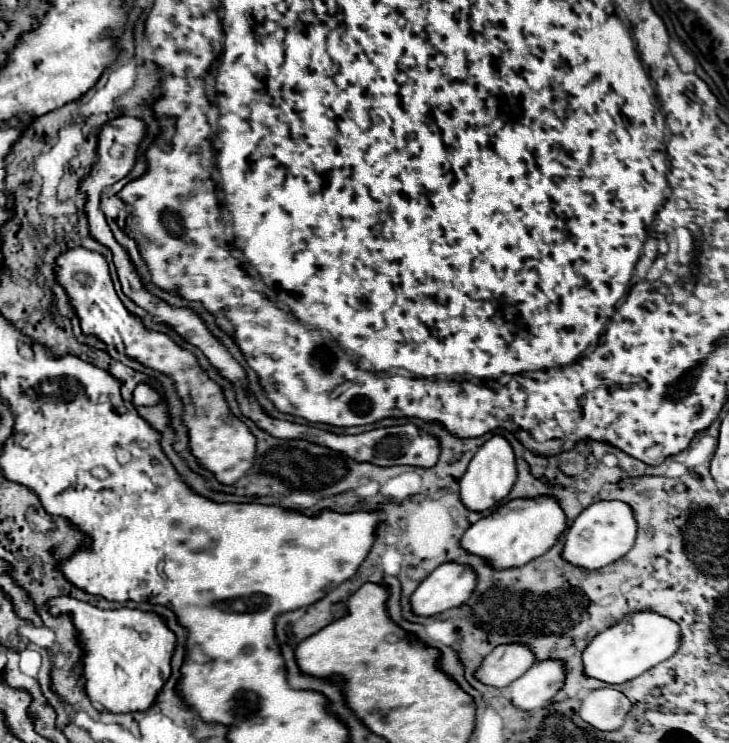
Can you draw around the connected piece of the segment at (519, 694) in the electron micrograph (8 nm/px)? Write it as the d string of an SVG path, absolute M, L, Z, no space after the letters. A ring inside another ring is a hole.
M538 661L522 677L512 681L504 693L516 707L534 711L562 689L562 681L566 681L562 661Z

